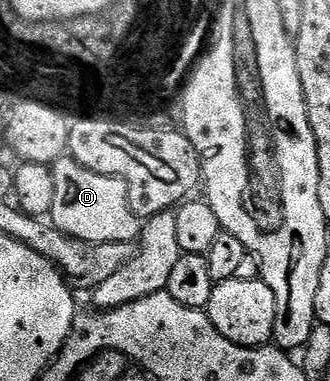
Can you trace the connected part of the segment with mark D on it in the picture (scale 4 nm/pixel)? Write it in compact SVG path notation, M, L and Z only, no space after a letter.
M68 154L59 157L51 167L55 178L55 202L51 219L55 227L90 246L136 241L139 235L139 218L131 210L124 182L114 176L87 170L87 166L79 166L79 162L75 162Z

